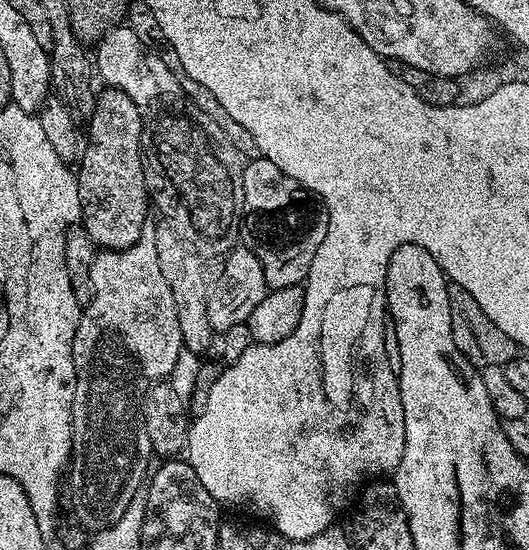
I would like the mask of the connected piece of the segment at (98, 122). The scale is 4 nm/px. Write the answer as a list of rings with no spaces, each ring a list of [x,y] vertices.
[[[105,87],[96,97],[96,105],[92,111],[92,119],[87,121],[86,136],[92,139],[92,144],[85,143],[82,155],[75,169],[76,185],[80,195],[80,215],[82,226],[88,232],[93,244],[100,250],[119,250],[134,246],[142,234],[142,225],[149,219],[150,197],[144,181],[144,157],[140,154],[142,130],[145,117],[140,116],[141,105],[136,104],[122,90]]]

